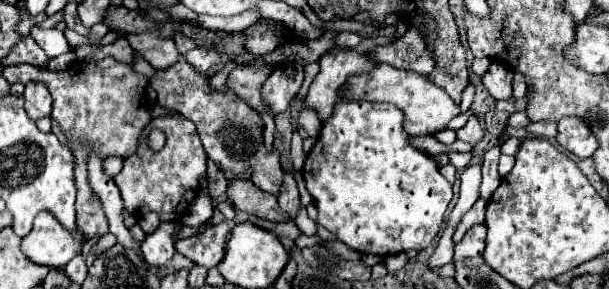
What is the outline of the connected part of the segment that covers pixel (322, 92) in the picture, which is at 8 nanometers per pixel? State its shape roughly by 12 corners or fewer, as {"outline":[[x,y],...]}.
{"outline":[[358,52],[324,54],[306,108],[324,124],[350,74],[376,66]]}

